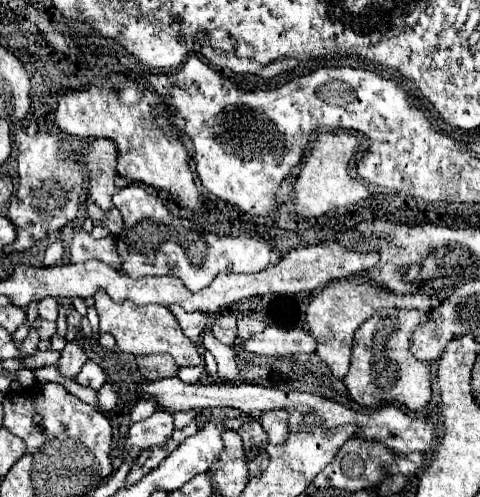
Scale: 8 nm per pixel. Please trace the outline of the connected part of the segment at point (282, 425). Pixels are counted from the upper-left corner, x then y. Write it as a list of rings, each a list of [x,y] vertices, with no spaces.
[[[264,412],[260,416],[264,430],[270,436],[270,444],[284,444],[288,438],[288,412]]]

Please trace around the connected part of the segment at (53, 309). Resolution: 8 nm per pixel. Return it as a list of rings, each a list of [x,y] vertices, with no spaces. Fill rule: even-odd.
[[[44,298],[44,300],[38,300],[38,316],[44,318],[44,320],[56,320],[58,316],[58,302],[56,298]]]

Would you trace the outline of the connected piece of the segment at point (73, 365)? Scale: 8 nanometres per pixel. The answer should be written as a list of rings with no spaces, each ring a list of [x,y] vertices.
[[[68,342],[66,348],[60,352],[60,360],[56,362],[60,376],[74,378],[74,374],[84,366],[86,360],[88,360],[88,356],[82,350],[82,346],[78,342]]]

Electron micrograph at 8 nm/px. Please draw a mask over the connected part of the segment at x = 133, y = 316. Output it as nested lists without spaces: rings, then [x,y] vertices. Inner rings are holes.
[[[98,290],[94,294],[94,308],[98,310],[98,316],[100,316],[100,332],[112,334],[122,352],[138,354],[138,356],[166,352],[166,354],[174,356],[180,366],[200,366],[202,364],[198,348],[192,344],[190,338],[186,338],[182,334],[182,328],[176,318],[164,306],[136,306],[132,302],[118,304],[118,302],[112,302],[112,298],[106,296],[104,290]]]

